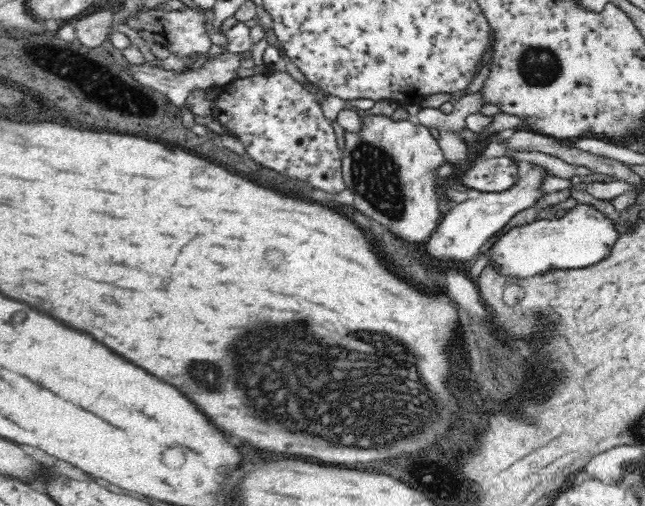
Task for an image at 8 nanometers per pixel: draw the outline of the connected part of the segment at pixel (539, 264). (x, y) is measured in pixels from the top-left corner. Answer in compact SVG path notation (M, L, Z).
M579 203L562 218L541 218L530 223L515 226L499 236L492 246L484 253L488 258L486 267L492 267L496 273L504 277L524 278L533 277L542 272L548 272L552 268L586 268L610 254L610 248L614 246L615 240L619 237L612 220L606 218L592 205Z

